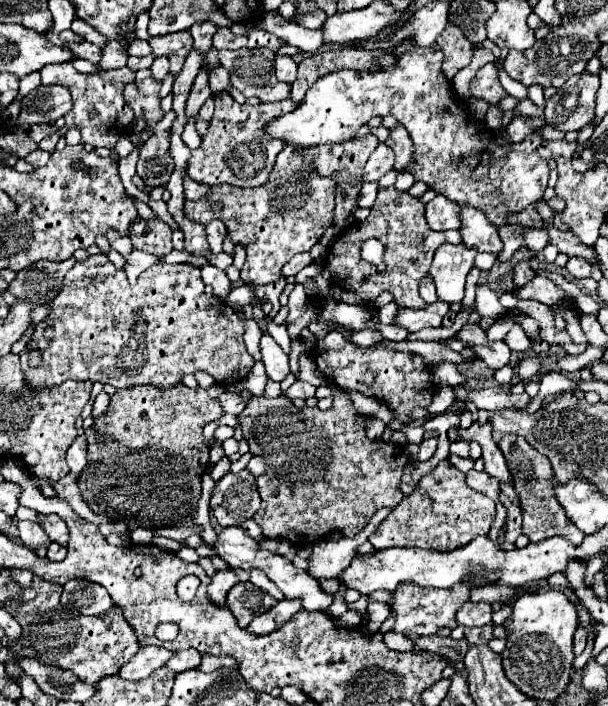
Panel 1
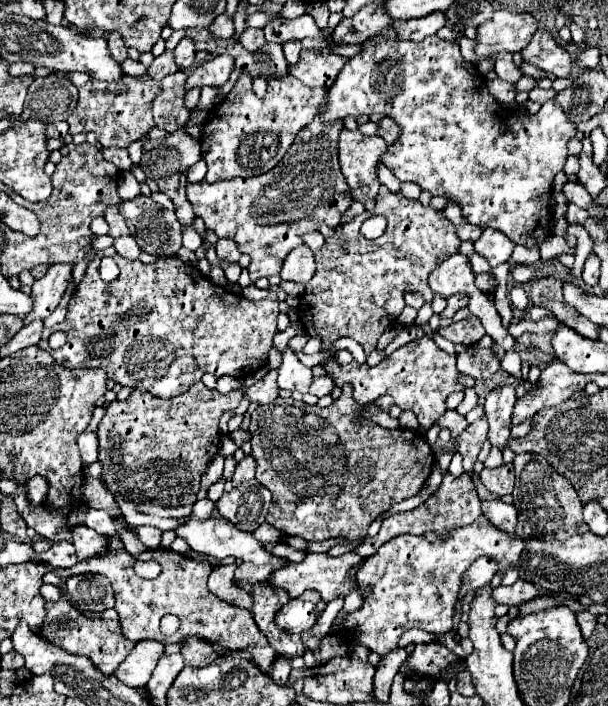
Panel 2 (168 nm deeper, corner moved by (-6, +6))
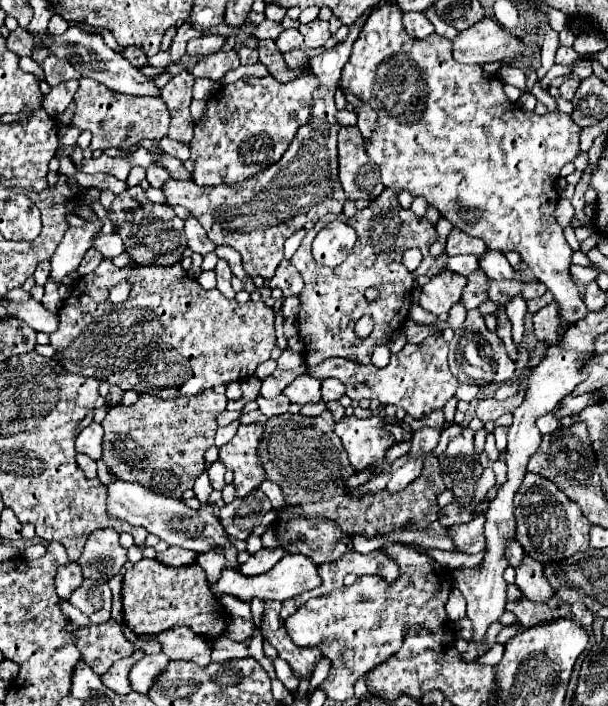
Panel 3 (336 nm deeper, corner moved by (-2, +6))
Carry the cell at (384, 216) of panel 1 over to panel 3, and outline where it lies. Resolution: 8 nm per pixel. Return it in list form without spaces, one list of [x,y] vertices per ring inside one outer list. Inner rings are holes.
[[[385,189],[375,201],[369,203],[367,209],[357,211],[355,219],[345,217],[343,213],[335,219],[345,221],[359,235],[353,251],[341,265],[337,267],[317,265],[311,255],[311,243],[319,233],[319,229],[325,227],[327,219],[317,221],[315,229],[311,229],[305,235],[301,247],[291,257],[291,263],[305,279],[305,289],[299,295],[301,311],[297,323],[299,323],[299,337],[305,343],[307,365],[319,365],[331,357],[345,357],[355,363],[371,363],[373,349],[377,345],[389,343],[391,335],[405,323],[411,307],[411,293],[415,289],[415,279],[421,275],[431,277],[439,273],[447,261],[447,255],[435,259],[429,253],[431,243],[437,239],[435,227],[427,219],[419,219],[411,209],[403,209],[397,201],[397,193],[393,193],[391,189]],[[411,247],[417,247],[423,253],[423,261],[415,273],[409,273],[407,267],[401,263],[403,251]],[[367,287],[379,289],[379,299],[375,303],[367,303],[365,299]],[[363,315],[371,315],[375,319],[375,329],[367,339],[359,339],[353,331],[355,323]]]

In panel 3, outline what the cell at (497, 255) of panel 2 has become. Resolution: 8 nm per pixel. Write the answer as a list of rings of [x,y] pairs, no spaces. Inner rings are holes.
[[[487,251],[481,261],[479,261],[481,269],[487,273],[489,279],[501,281],[501,279],[515,279],[515,269],[507,263],[505,255],[501,251]]]

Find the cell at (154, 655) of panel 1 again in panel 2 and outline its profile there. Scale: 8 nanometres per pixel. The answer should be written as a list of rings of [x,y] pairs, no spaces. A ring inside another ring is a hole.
[[[139,641],[131,655],[119,665],[115,677],[129,687],[147,685],[159,657],[165,655],[165,645],[159,641]]]

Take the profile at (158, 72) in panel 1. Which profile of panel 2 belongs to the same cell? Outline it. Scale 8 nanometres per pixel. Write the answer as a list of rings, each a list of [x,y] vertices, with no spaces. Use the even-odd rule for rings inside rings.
[[[181,39],[179,45],[173,51],[175,55],[175,63],[179,69],[187,69],[193,65],[193,57],[195,57],[195,45],[191,39]]]

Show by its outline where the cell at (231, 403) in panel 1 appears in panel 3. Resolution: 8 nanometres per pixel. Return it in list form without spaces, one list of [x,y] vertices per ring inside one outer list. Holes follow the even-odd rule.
[[[299,365],[297,369],[289,369],[289,371],[279,371],[275,369],[267,379],[263,379],[263,387],[261,387],[261,395],[265,399],[275,399],[277,395],[283,393],[283,389],[295,381],[295,377],[301,375],[309,375],[309,367],[307,365]]]

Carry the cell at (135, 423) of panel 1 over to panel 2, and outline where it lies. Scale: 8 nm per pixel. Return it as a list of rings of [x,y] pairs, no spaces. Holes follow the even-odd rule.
[[[201,381],[191,385],[187,393],[175,399],[159,399],[147,391],[133,389],[133,393],[125,401],[109,403],[97,427],[99,449],[115,449],[115,457],[111,459],[111,463],[103,463],[99,481],[109,493],[121,495],[123,499],[133,501],[135,505],[143,505],[143,503],[161,505],[161,507],[193,505],[197,501],[197,491],[201,489],[201,475],[205,473],[213,457],[219,453],[219,443],[221,443],[219,419],[225,411],[237,409],[241,399],[243,399],[241,389],[221,395],[215,389],[207,389]]]

